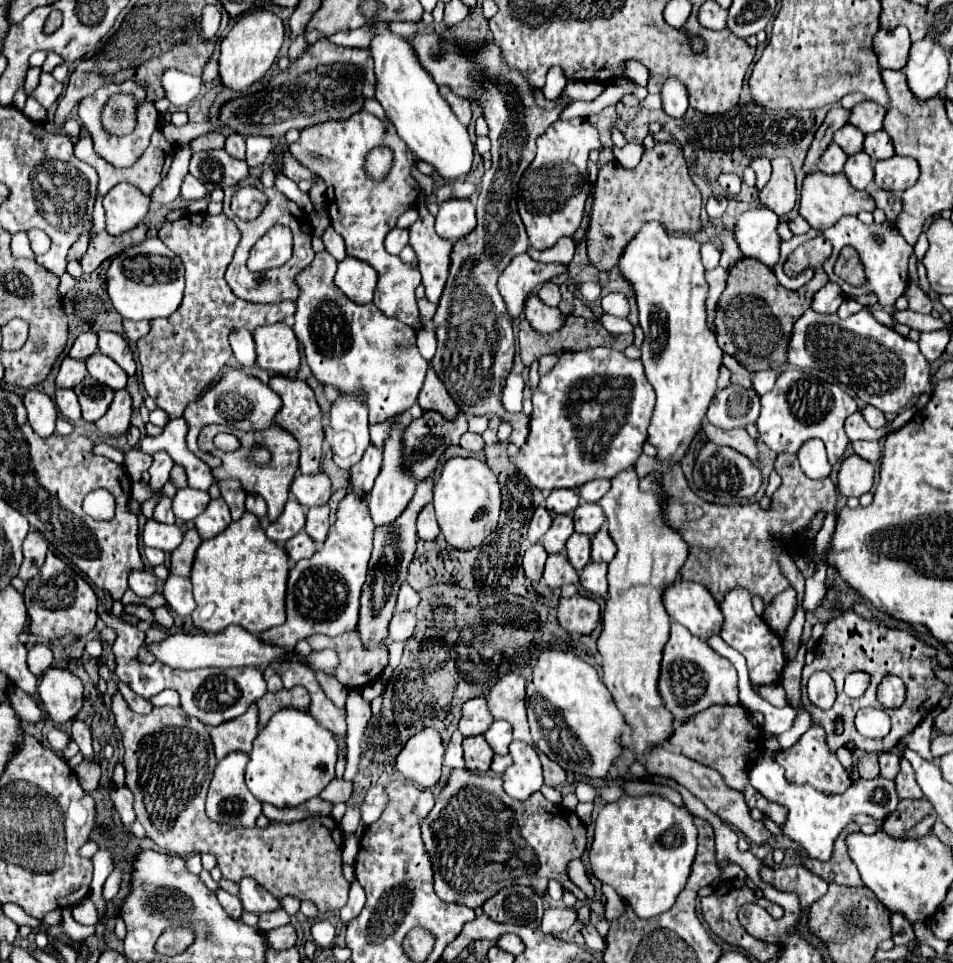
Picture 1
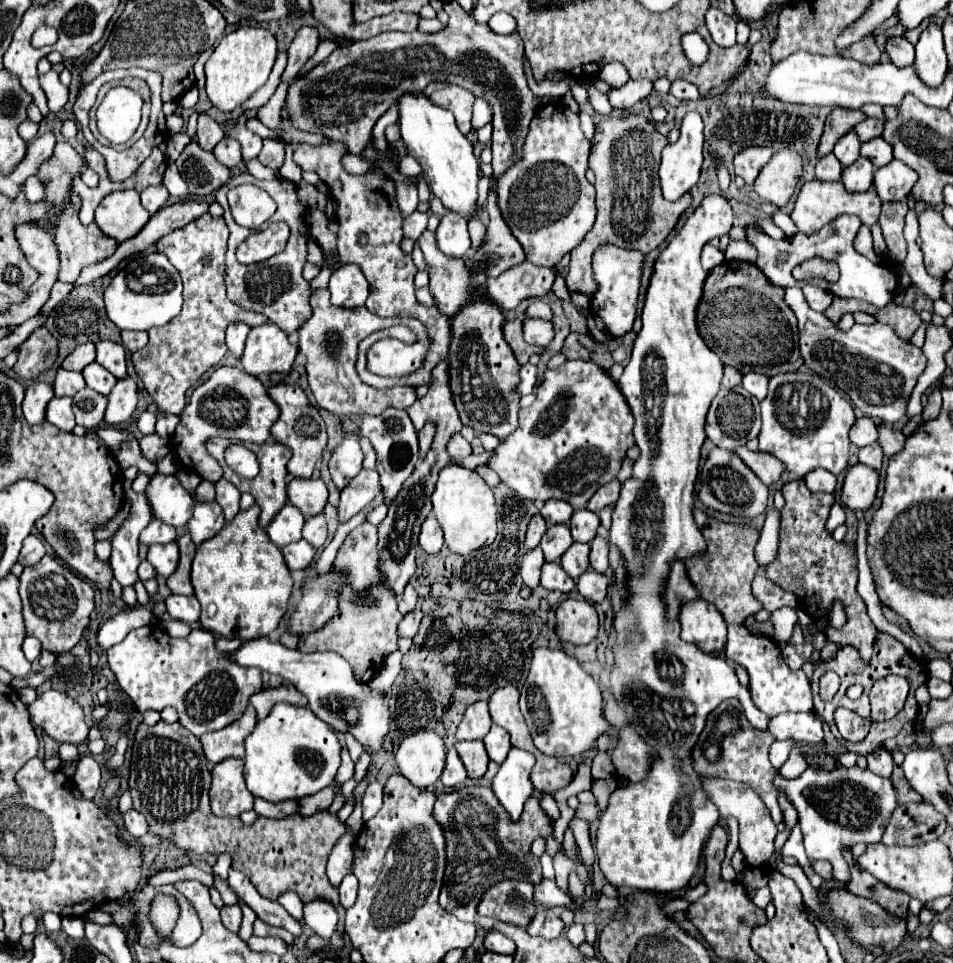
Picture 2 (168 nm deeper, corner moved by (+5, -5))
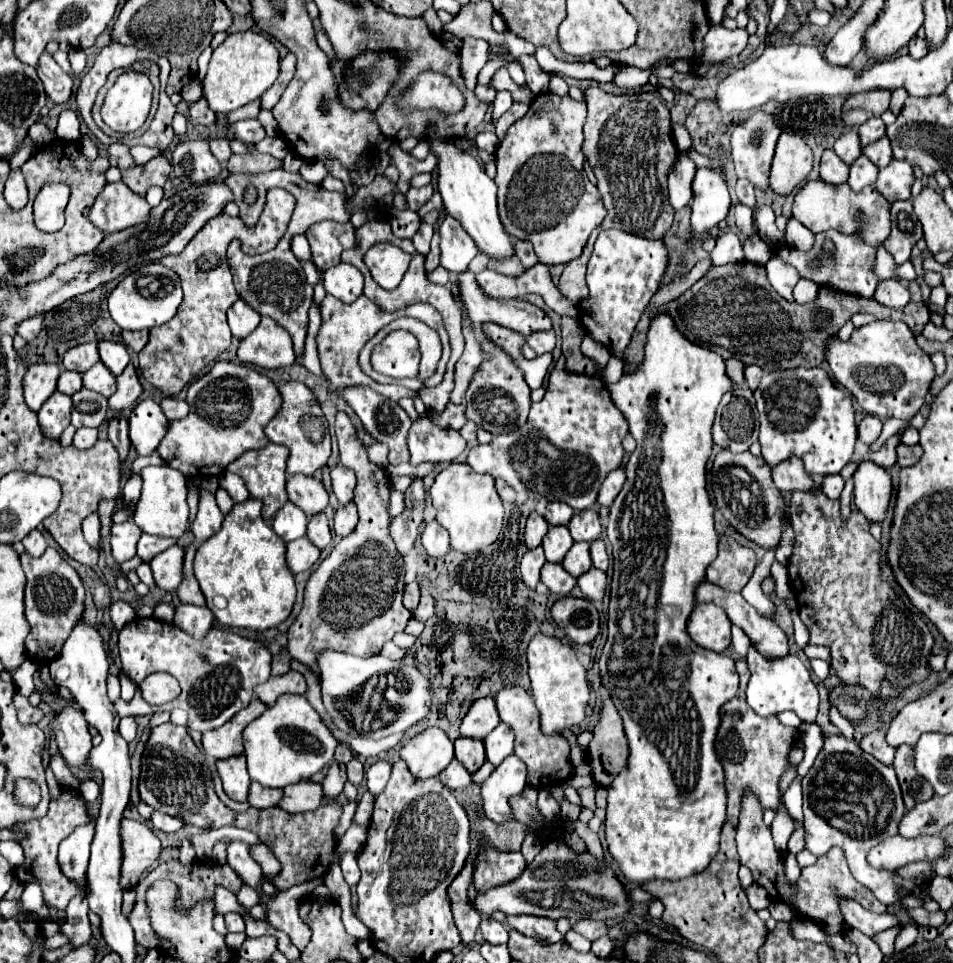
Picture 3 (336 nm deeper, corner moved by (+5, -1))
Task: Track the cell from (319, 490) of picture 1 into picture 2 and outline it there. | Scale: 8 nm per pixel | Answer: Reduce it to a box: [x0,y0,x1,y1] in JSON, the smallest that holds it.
[287,478,327,518]

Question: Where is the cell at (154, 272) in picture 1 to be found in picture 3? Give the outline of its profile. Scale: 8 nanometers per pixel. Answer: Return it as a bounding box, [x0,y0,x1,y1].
[109,262,181,330]

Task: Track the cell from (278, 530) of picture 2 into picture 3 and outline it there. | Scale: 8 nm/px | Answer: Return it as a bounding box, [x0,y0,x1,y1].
[273,502,307,542]

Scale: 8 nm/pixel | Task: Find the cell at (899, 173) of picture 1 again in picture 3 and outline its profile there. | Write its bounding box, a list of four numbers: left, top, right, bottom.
[877,160,915,202]

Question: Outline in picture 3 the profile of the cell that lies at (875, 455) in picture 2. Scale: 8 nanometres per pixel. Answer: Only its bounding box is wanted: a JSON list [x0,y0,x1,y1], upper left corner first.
[869,436,899,468]

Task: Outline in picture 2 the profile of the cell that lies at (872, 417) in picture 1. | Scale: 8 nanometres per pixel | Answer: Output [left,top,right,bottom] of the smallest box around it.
[879,426,905,458]

